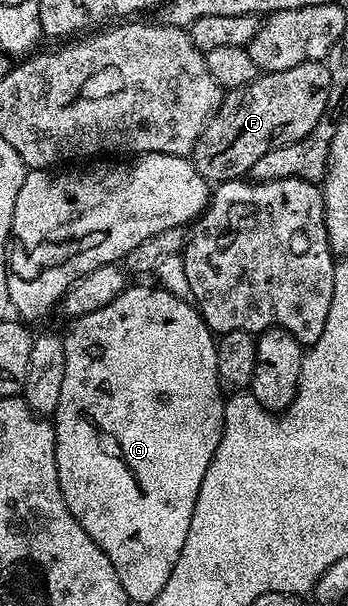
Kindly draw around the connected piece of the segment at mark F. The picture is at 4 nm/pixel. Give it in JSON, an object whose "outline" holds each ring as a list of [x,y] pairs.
{"outline":[[[325,62],[301,63],[292,69],[268,71],[259,74],[254,82],[227,90],[223,94],[217,111],[210,116],[206,128],[200,133],[192,152],[194,168],[202,174],[203,179],[211,184],[227,183],[229,179],[241,179],[249,176],[252,165],[277,147],[300,141],[316,129],[316,125],[327,114],[326,106],[330,103],[332,80]]]}

